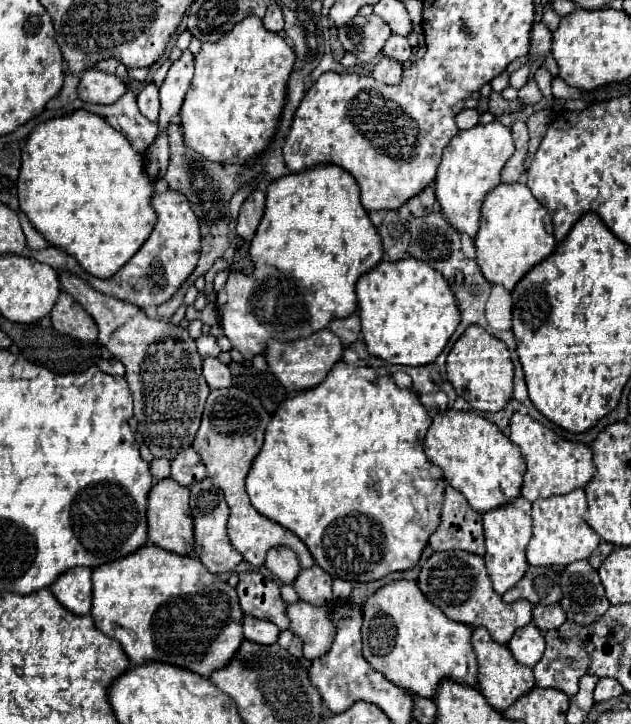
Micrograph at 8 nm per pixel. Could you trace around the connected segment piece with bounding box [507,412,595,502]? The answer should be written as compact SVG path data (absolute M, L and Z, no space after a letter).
M513 412L509 428L507 428L507 436L513 444L517 444L521 448L521 454L525 458L527 470L523 476L521 496L527 498L529 502L535 502L537 498L567 494L575 488L585 488L585 484L595 474L595 470L593 470L595 466L591 460L593 454L591 454L591 448L587 444L561 438L555 430L533 420L529 414Z

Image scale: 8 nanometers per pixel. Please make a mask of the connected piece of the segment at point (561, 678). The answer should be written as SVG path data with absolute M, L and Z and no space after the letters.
M557 630L545 632L543 658L533 666L535 686L557 688L567 696L579 690L579 678L587 672L587 654L575 640L559 640Z

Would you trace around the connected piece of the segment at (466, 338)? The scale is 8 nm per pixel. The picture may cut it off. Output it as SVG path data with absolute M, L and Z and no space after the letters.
M469 326L463 336L457 338L447 356L447 378L455 392L473 408L483 412L501 410L513 390L513 364L507 346L489 334L483 326Z

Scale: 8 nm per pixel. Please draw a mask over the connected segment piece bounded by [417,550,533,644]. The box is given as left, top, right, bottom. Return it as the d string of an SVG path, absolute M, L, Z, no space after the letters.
M435 552L425 560L417 584L427 600L433 602L447 618L469 626L485 626L497 644L507 644L517 628L523 628L531 622L533 606L527 604L527 600L515 600L511 604L503 602L491 586L483 558L473 552Z

